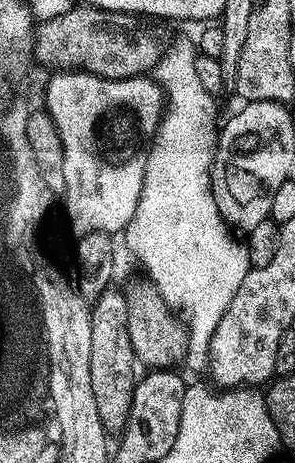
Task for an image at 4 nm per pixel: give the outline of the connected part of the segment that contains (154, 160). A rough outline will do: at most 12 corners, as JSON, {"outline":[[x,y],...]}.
{"outline":[[179,38],[121,238],[203,370],[252,269],[211,191],[216,99]]}

